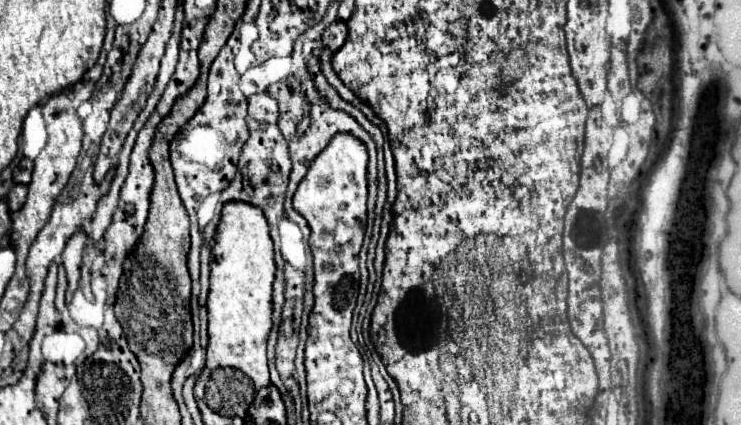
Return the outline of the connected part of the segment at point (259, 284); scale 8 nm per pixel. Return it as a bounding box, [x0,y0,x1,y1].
[205,202,275,392]

